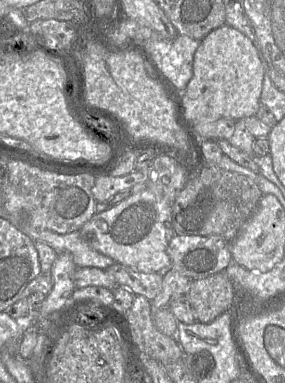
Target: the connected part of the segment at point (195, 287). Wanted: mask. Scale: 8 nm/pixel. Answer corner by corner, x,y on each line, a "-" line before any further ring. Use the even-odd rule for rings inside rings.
225,271
206,278
193,280
185,294
195,318
201,323
211,323
229,310
236,285

